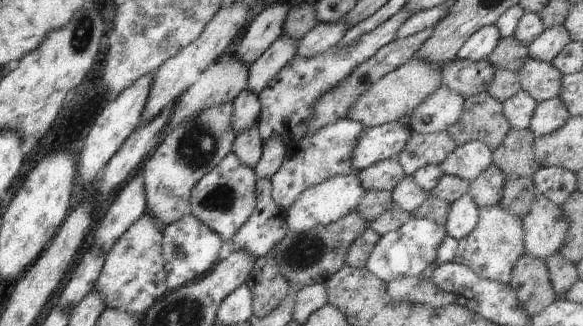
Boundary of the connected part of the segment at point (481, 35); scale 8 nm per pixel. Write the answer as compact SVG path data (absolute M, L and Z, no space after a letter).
M496 25L482 27L469 37L460 47L456 59L467 59L469 61L483 61L493 53L497 43L501 39L501 33Z

